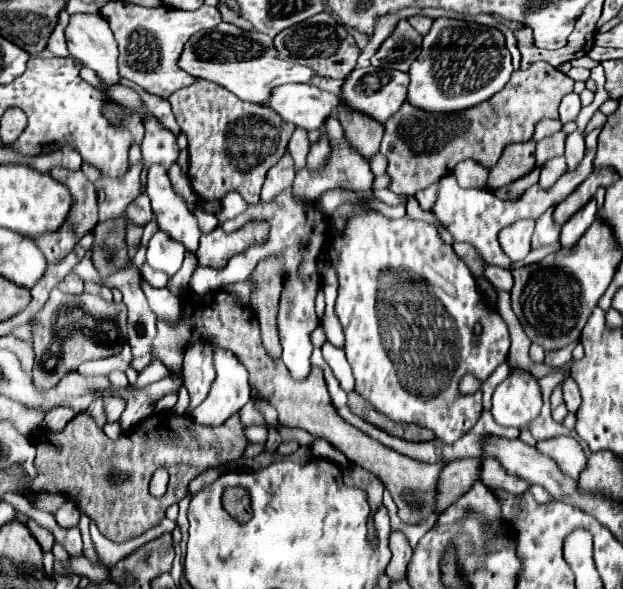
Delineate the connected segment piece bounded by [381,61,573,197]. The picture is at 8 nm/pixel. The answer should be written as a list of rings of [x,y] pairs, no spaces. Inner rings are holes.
[[[541,61],[527,71],[513,71],[509,83],[495,93],[495,97],[459,113],[427,113],[403,103],[403,107],[385,123],[385,135],[381,141],[381,153],[389,159],[389,189],[409,197],[451,173],[463,159],[475,159],[485,167],[493,167],[505,145],[531,139],[533,127],[539,119],[559,117],[559,101],[571,91],[573,79]]]

